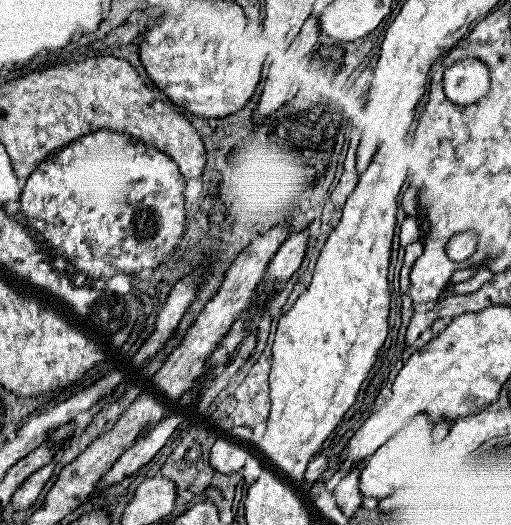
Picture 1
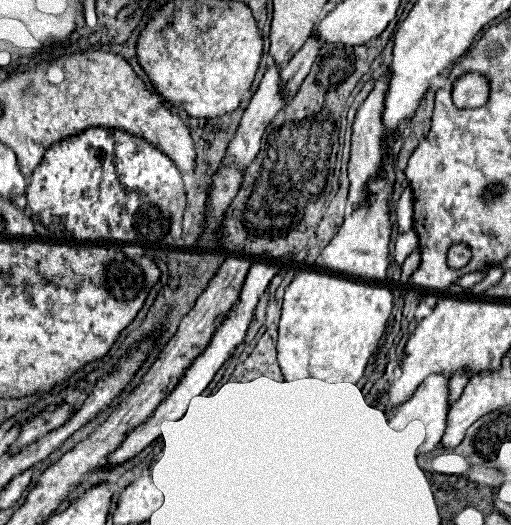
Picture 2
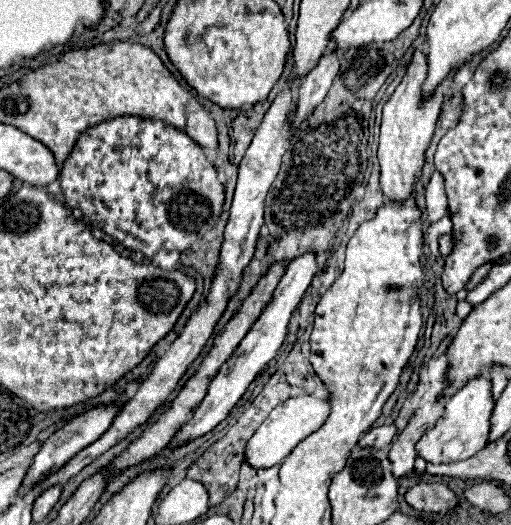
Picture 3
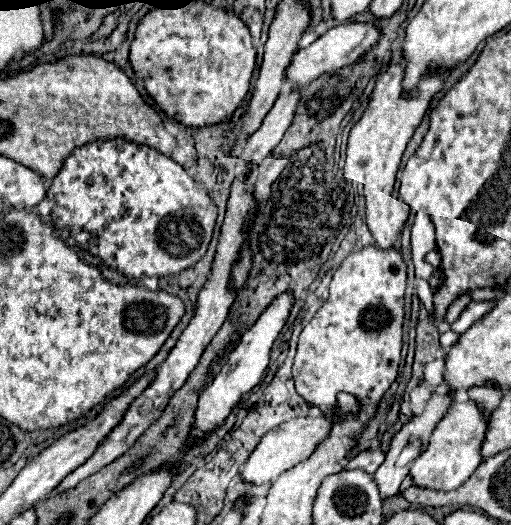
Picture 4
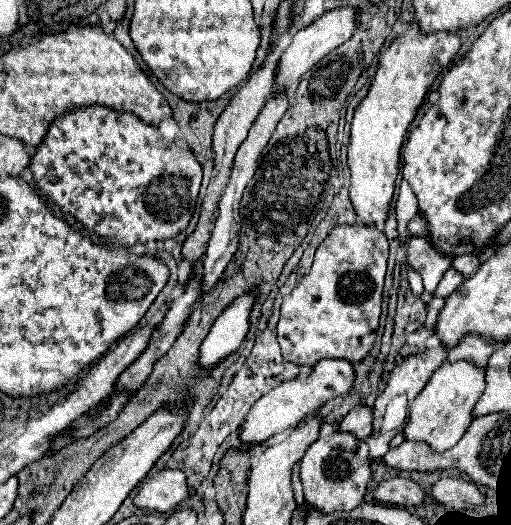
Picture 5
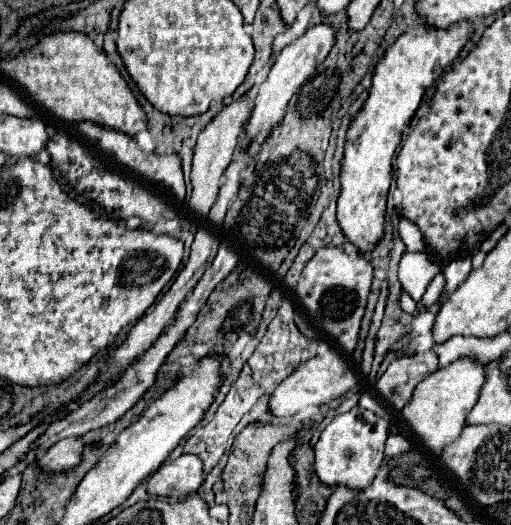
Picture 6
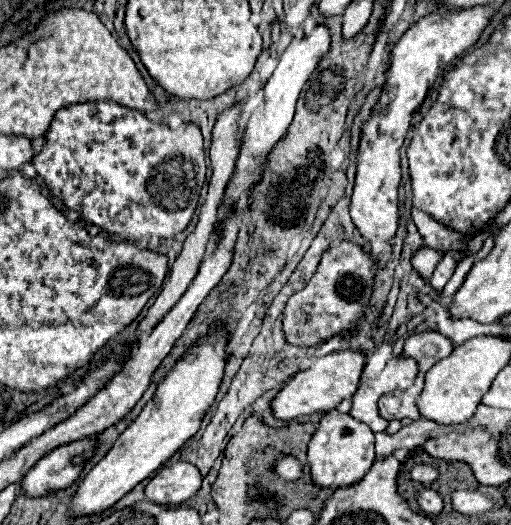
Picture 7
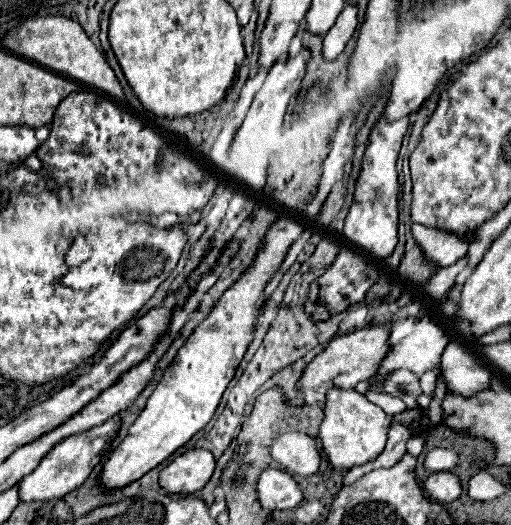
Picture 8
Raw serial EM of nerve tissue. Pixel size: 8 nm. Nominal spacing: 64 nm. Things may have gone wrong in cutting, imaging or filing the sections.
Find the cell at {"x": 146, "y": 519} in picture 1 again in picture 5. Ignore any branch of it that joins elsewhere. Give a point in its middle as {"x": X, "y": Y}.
{"x": 162, "y": 493}

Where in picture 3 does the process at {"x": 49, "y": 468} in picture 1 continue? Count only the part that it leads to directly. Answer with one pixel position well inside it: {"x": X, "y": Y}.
{"x": 49, "y": 499}

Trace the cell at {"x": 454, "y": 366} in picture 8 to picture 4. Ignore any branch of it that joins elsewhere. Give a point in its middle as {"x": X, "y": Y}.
{"x": 454, "y": 454}

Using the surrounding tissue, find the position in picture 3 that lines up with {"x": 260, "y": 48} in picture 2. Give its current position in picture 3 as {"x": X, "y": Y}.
{"x": 289, "y": 44}

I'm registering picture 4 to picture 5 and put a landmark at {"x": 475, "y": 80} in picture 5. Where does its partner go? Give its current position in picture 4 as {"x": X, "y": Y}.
{"x": 472, "y": 104}

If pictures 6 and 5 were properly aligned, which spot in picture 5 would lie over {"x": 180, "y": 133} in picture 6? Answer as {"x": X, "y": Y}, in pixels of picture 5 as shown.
{"x": 195, "y": 117}

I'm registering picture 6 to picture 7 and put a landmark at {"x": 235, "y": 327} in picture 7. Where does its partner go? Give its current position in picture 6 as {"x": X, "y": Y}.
{"x": 248, "y": 312}

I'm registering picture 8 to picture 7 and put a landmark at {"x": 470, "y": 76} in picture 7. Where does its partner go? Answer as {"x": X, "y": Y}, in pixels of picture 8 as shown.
{"x": 470, "y": 81}

